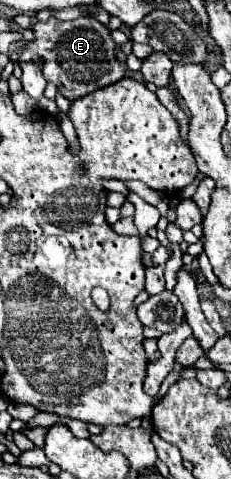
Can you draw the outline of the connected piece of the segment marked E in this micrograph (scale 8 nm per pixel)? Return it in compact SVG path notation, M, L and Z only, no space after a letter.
M79 17L75 21L57 21L49 19L45 23L35 23L35 41L19 53L21 61L33 61L37 55L43 59L43 75L47 81L53 81L61 95L69 101L75 101L95 89L117 83L125 77L125 69L115 59L115 43L109 35L109 29L95 21L93 17Z

